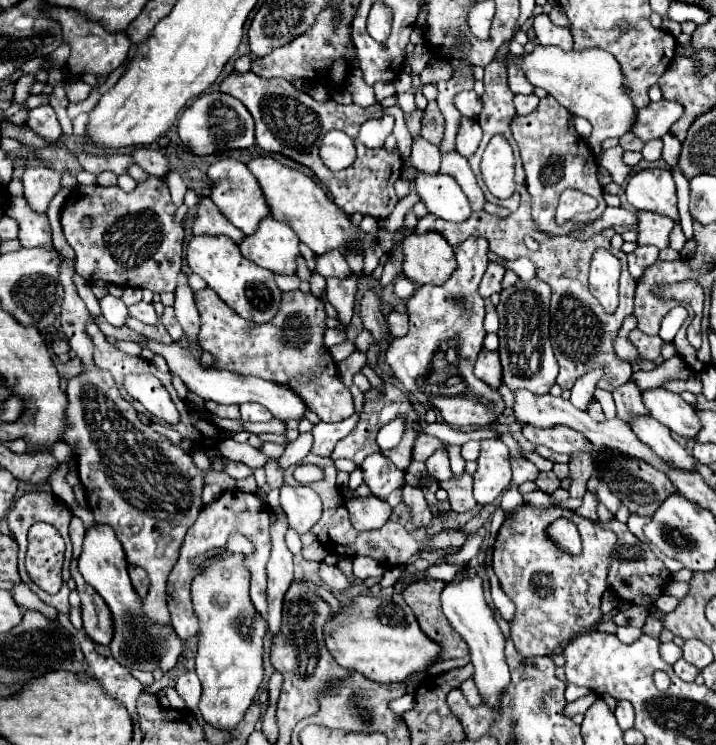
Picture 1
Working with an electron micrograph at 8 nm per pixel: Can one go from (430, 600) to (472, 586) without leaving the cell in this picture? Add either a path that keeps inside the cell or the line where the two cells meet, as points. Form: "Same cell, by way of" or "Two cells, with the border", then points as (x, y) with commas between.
Two cells, with the border (447, 583), (446, 588), (441, 594), (441, 606), (444, 615), (452, 624), (452, 627), (468, 644), (469, 654)

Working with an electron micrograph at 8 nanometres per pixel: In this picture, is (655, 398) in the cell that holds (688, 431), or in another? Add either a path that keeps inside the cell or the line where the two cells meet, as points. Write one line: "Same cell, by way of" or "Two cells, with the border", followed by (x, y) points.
Same cell, by way of (668, 415)

